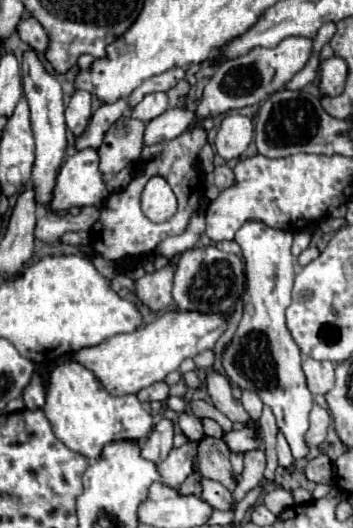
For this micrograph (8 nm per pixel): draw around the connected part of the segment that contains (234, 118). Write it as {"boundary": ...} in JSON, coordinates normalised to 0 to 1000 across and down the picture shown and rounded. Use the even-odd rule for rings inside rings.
{"boundary":[[[646,214],[623,233],[623,244],[606,259],[606,275],[618,294],[652,305],[674,301],[703,282],[714,259],[720,259],[714,225],[680,214]]]}

